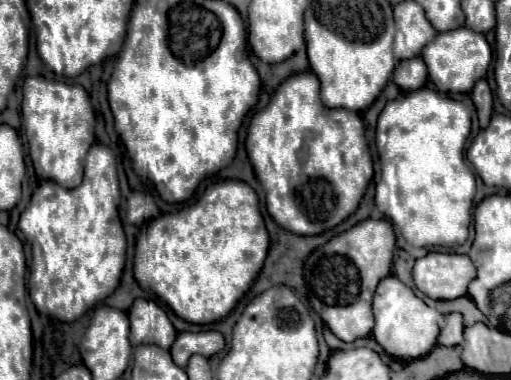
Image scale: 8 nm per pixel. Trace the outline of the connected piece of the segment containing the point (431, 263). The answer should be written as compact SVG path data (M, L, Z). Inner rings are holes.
M429 252L413 268L415 286L433 300L455 300L467 296L467 286L475 278L469 256Z

